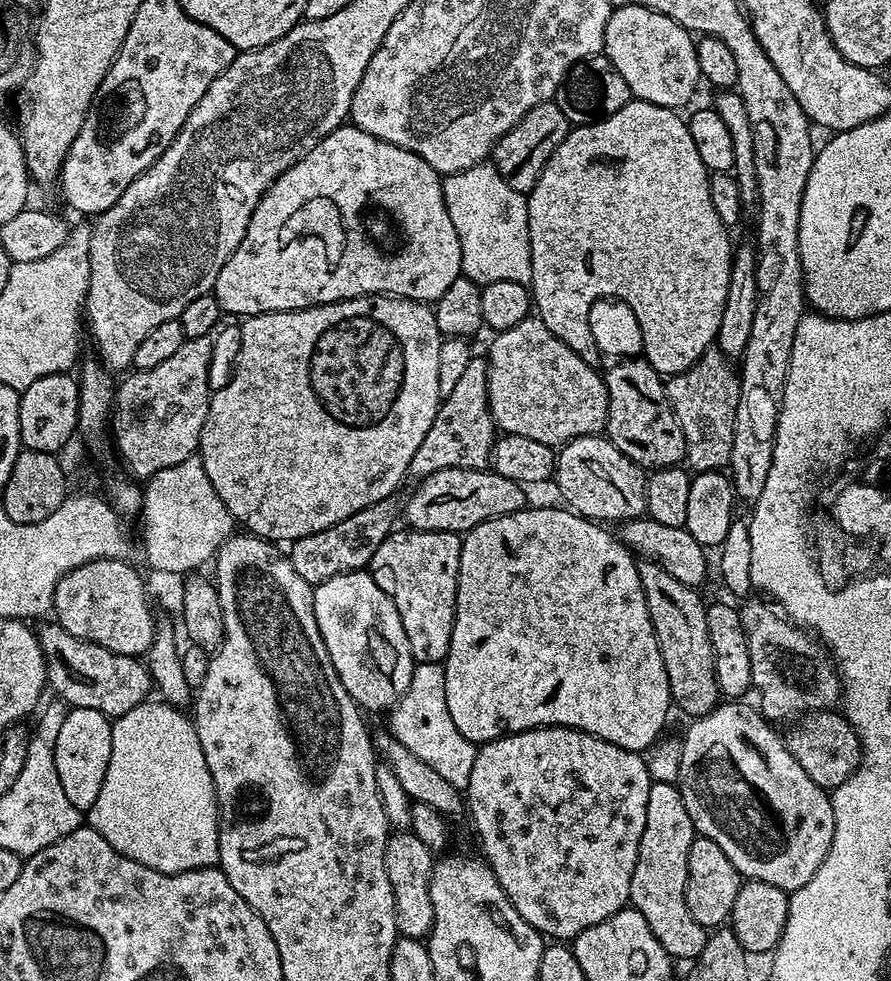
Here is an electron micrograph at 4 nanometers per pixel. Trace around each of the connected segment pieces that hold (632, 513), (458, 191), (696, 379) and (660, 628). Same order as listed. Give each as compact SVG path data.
M607 435L569 440L556 452L554 485L565 505L578 516L597 522L623 522L645 515L647 486L645 469L618 450Z
M475 164L461 172L450 172L443 177L444 201L458 230L462 248L460 271L468 280L481 286L490 282L532 283L532 255L528 233L528 202L525 193L514 190L502 178L495 164Z
M719 350L703 352L700 360L691 364L685 372L667 377L668 404L682 426L686 464L693 473L714 472L729 467L730 450L734 450L734 414L738 410L739 393L737 369Z
M641 559L637 563L638 578L646 594L646 606L650 610L650 622L662 650L662 662L670 682L673 705L695 718L714 711L722 697L718 678L714 674L714 650L710 646L710 634L706 626L706 600L699 596L690 584L678 582L674 574L662 570L656 560Z

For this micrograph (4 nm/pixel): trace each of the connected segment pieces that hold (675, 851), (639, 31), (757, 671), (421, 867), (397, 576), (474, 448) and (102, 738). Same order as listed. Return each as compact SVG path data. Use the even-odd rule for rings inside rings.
M653 782L646 805L646 826L641 845L638 846L637 864L630 878L628 898L631 907L638 909L642 918L646 918L654 938L658 938L669 956L677 961L695 961L708 945L709 933L698 922L694 922L694 914L690 914L690 906L686 906L690 846L697 835L679 787L676 784Z
M628 2L621 8L613 7L610 18L606 22L603 55L607 56L614 70L618 70L622 78L626 78L626 86L635 99L645 100L663 108L679 109L681 107L679 104L686 103L695 94L696 83L701 83L702 80L693 33L671 20L666 14L656 12L647 6L638 6L634 2Z
M748 604L740 608L744 633L748 635L752 688L760 691L760 712L769 721L777 722L839 705L842 685L828 649L813 633L776 612L771 612L764 604Z
M396 830L389 835L384 855L384 869L394 890L396 931L412 940L424 940L432 931L434 906L430 902L430 878L434 854L410 830Z
M393 531L378 546L367 571L390 599L402 618L402 630L410 642L416 664L439 664L450 650L456 617L456 591L461 537L454 532Z
M474 358L462 370L462 378L458 378L450 396L441 399L434 422L410 462L408 476L423 478L443 468L487 469L497 439L498 429L488 408L488 366L483 359Z
M72 708L65 711L64 721L58 730L58 742L54 746L54 766L58 766L58 782L62 782L62 790L66 790L66 798L74 802L74 806L87 810L98 802L98 790L102 790L102 782L106 778L106 770L110 766L110 746L112 745L112 720L98 710L89 708Z

